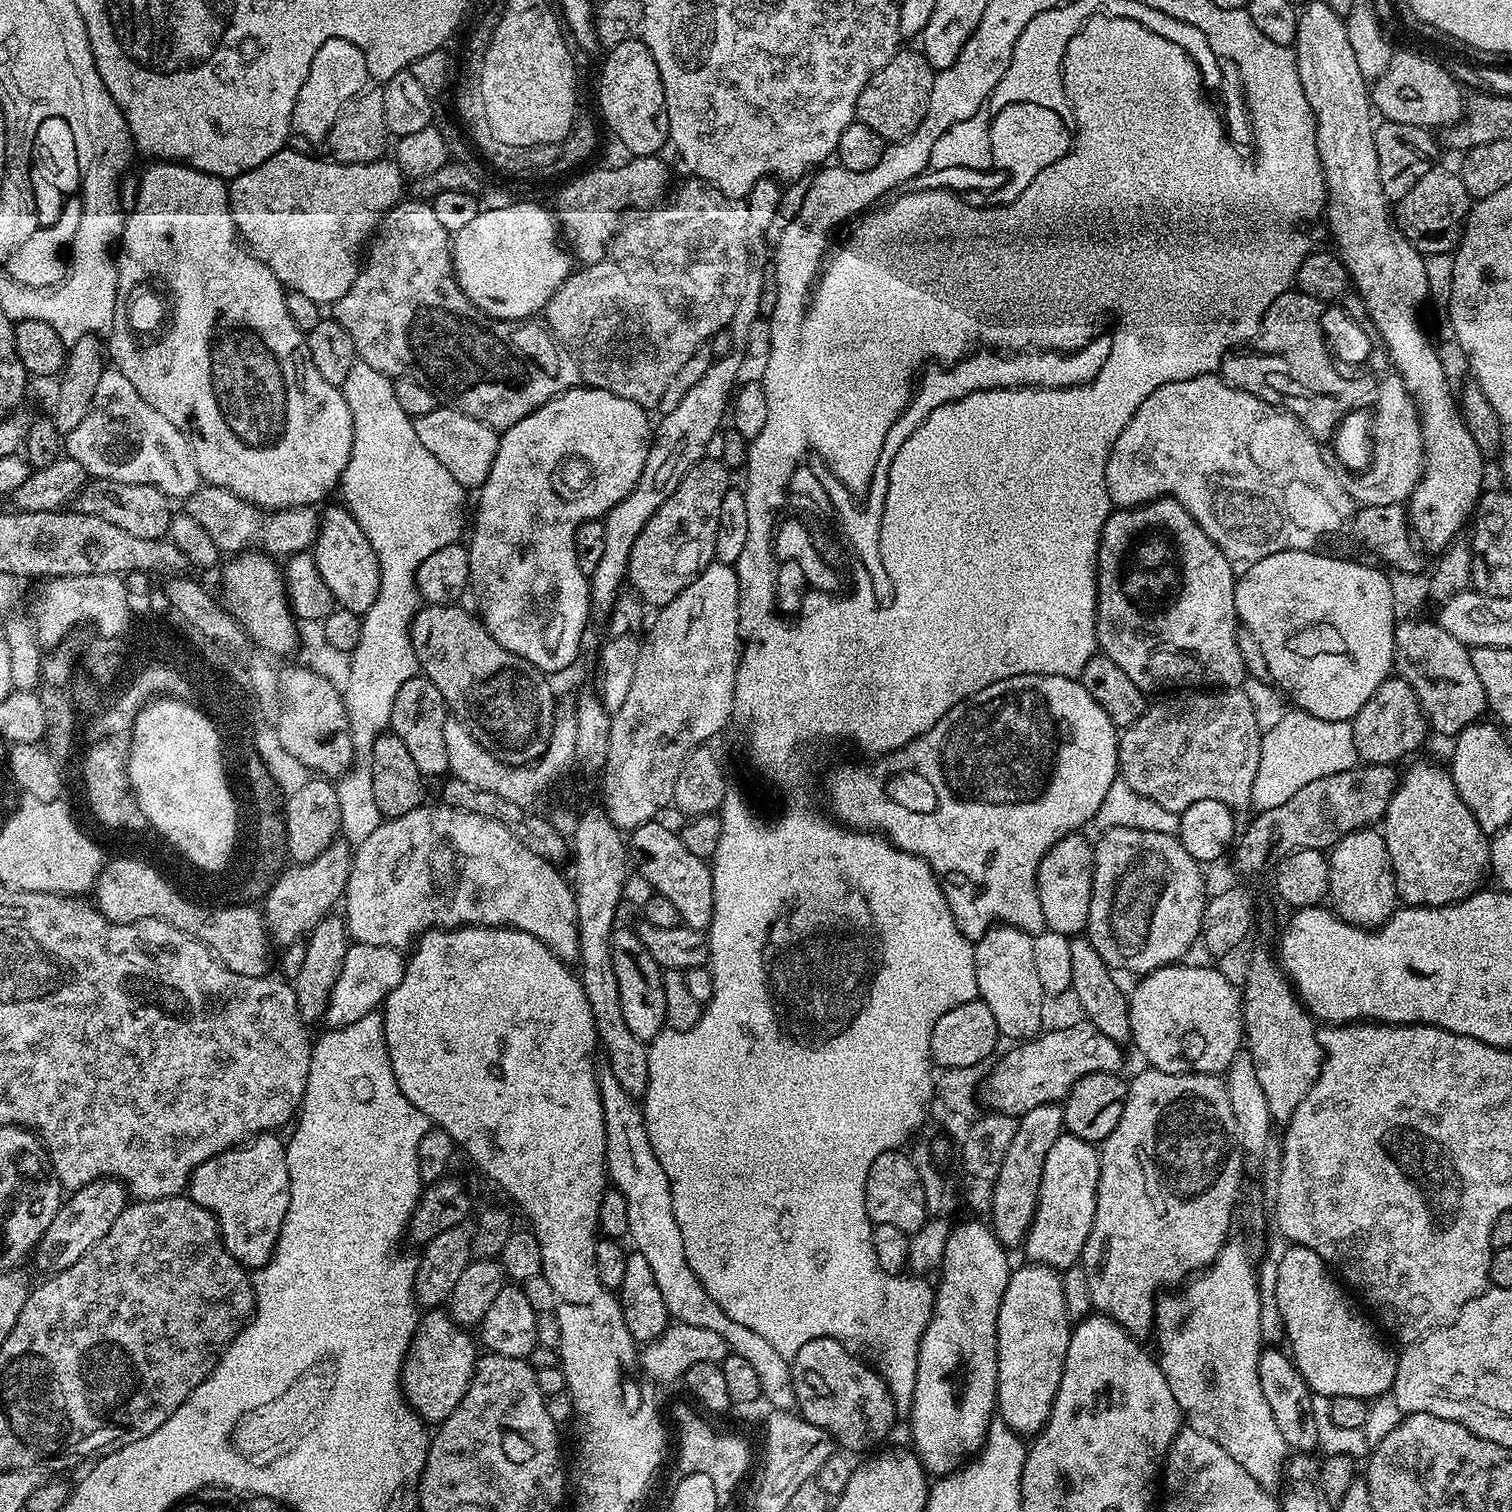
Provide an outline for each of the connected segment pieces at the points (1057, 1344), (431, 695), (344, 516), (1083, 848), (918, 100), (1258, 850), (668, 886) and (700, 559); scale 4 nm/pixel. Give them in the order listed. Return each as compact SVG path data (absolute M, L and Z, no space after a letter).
M1025 1263L1025 1268L1020 1268L1011 1273L1008 1277L1008 1285L1006 1286L1006 1294L1000 1299L1000 1309L998 1310L998 1342L996 1343L996 1353L998 1354L998 1382L996 1383L996 1406L998 1409L999 1419L1005 1424L1020 1433L1021 1437L1032 1438L1036 1433L1044 1428L1044 1423L1050 1418L1052 1413L1052 1403L1056 1397L1056 1391L1060 1389L1062 1382L1062 1374L1064 1373L1064 1363L1066 1362L1066 1350L1068 1343L1072 1337L1073 1325L1068 1318L1066 1310L1066 1298L1064 1297L1064 1282L1061 1273L1055 1268L1050 1268L1046 1264Z
M422 674L410 678L398 690L398 698L394 698L394 710L390 731L402 738L406 750L410 750L410 758L414 758L414 766L418 766L421 776L443 777L448 772L446 758L446 742L443 741L442 726L446 719L446 705L438 686L430 682Z
M339 507L320 512L320 532L314 545L318 574L322 574L326 586L330 586L330 594L334 594L339 607L363 614L370 610L370 606L374 606L374 598L378 598L378 554L374 546L370 546L370 538L366 538L362 526L358 526L352 513L347 507Z
M1084 834L1063 836L1040 860L1036 875L1038 898L1042 902L1045 929L1069 938L1083 933L1088 926L1092 875L1094 874L1094 848Z
M897 50L890 62L873 74L862 94L858 94L856 103L856 119L870 126L870 130L874 130L888 144L897 144L899 140L910 138L910 134L914 134L914 130L924 123L930 106L930 90L936 77L923 51L904 51Z
M1364 764L1306 782L1306 786L1302 786L1294 798L1282 802L1282 806L1253 815L1248 829L1245 832L1243 829L1235 841L1231 853L1233 866L1244 876L1264 872L1268 867L1269 871L1291 852L1303 848L1335 849L1344 836L1383 821L1398 783L1396 770L1390 764Z
M659 819L648 820L631 829L626 840L631 863L650 882L655 895L674 902L674 910L678 910L684 926L705 931L712 925L714 914L714 882L709 861L698 858L698 854L690 854L679 831L671 832L660 823Z
M705 458L697 462L684 475L682 482L678 482L678 490L658 506L642 534L638 534L630 550L626 580L629 585L632 583L631 591L645 605L653 604L653 609L659 610L674 602L674 598L694 582L700 569L715 561L718 510L730 487L728 472L729 465L720 458Z

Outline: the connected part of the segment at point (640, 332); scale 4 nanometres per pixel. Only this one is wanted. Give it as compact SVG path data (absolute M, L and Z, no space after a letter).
M688 178L676 192L676 204L667 204L645 211L640 228L625 230L626 243L640 240L637 248L620 248L612 260L604 258L598 264L573 271L558 286L542 313L548 318L546 324L552 335L575 358L585 385L610 390L610 394L618 394L645 410L655 409L674 374L712 337L727 329L748 273L748 206L744 200L731 200L714 185Z

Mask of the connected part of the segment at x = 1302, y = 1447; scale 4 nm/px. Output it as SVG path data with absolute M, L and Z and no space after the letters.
M1265 1347L1261 1351L1258 1358L1258 1382L1262 1386L1262 1394L1266 1394L1270 1414L1274 1414L1274 1422L1282 1438L1286 1438L1289 1449L1296 1454L1312 1454L1317 1451L1316 1444L1321 1443L1320 1431L1316 1429L1316 1415L1312 1409L1314 1393L1296 1369L1295 1360L1281 1348Z

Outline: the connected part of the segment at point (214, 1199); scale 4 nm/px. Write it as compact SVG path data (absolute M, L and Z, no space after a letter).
M262 1132L198 1165L186 1192L198 1206L212 1212L228 1253L255 1270L266 1266L276 1252L278 1234L290 1206L291 1185L285 1144L276 1134Z

